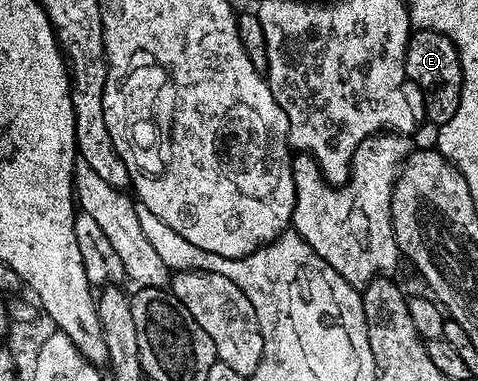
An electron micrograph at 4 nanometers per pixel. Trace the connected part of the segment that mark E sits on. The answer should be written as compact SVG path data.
M414 30L406 46L406 77L412 83L413 89L415 86L422 93L421 113L423 110L427 120L434 122L435 127L442 126L452 120L452 116L456 116L462 91L462 65L452 39L440 32Z

